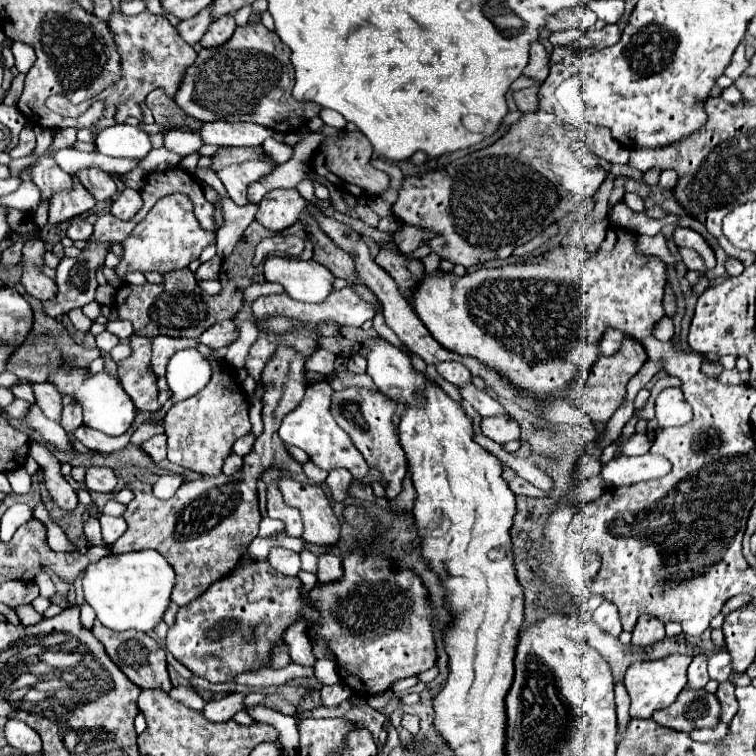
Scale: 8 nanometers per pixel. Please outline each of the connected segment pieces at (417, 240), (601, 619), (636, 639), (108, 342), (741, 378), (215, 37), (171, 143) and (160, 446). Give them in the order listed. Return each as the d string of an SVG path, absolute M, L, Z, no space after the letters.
M402 223L400 229L394 233L396 247L402 253L412 253L414 249L424 245L424 241L430 241L432 237L434 237L432 231L426 231L426 229L420 229L420 227L412 227L412 225L406 225L406 223Z
M602 603L594 613L592 613L592 621L596 621L606 633L610 633L612 637L618 637L622 633L622 625L618 619L618 609L612 603Z
M642 615L642 619L638 619L638 623L632 631L632 645L646 647L646 645L652 645L662 639L664 639L664 623L650 615Z
M102 331L100 335L96 335L96 345L98 345L100 351L108 353L112 347L118 345L118 337L112 335L112 333L108 333L108 331Z
M724 369L720 375L714 377L714 381L718 381L718 383L746 383L748 371L736 371L736 369L728 371L728 369Z
M224 15L222 19L216 19L216 21L208 27L208 31L206 31L206 35L202 37L200 45L206 47L206 49L210 49L210 47L220 47L220 45L224 45L224 43L234 35L234 31L236 31L234 17Z
M166 131L164 133L164 147L180 157L196 153L202 147L198 133L182 133L182 131Z
M164 433L150 437L146 443L142 443L142 449L152 457L154 463L160 463L167 457L167 437Z

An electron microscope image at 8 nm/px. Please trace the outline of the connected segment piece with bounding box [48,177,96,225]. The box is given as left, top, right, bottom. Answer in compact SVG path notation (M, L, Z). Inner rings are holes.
M74 177L74 191L66 191L66 193L54 195L54 199L50 199L48 223L58 225L64 221L70 221L70 219L90 211L94 205L96 205L94 197Z

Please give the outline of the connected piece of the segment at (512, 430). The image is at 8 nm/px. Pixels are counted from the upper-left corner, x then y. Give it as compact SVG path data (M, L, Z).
M500 415L484 417L482 419L482 433L488 439L504 445L508 441L520 439L520 425L512 417L500 417Z

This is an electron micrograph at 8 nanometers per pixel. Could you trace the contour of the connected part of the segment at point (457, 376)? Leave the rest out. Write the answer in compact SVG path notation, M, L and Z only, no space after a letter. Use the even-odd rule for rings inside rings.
M438 363L436 371L458 389L462 389L466 383L472 381L470 371L466 371L466 367L462 367L460 363Z

